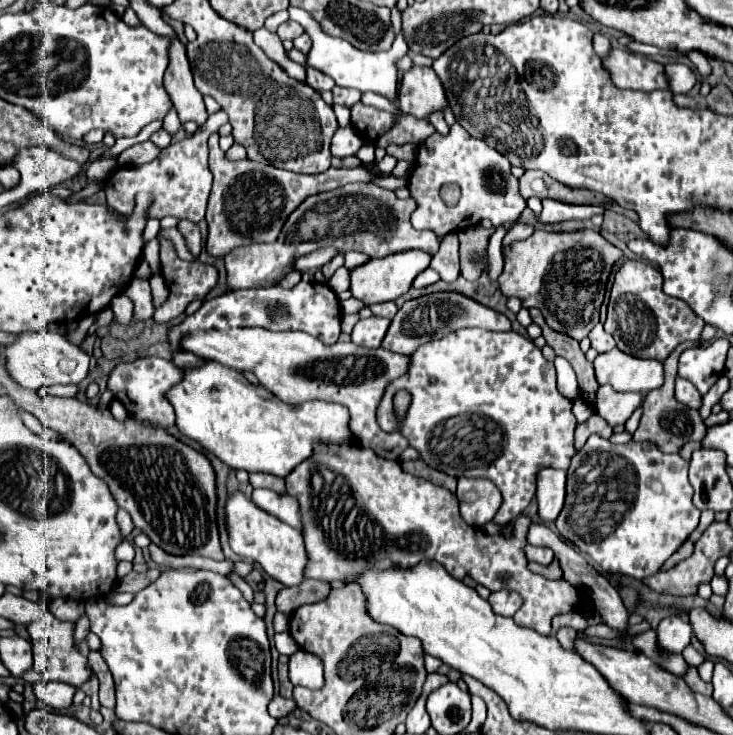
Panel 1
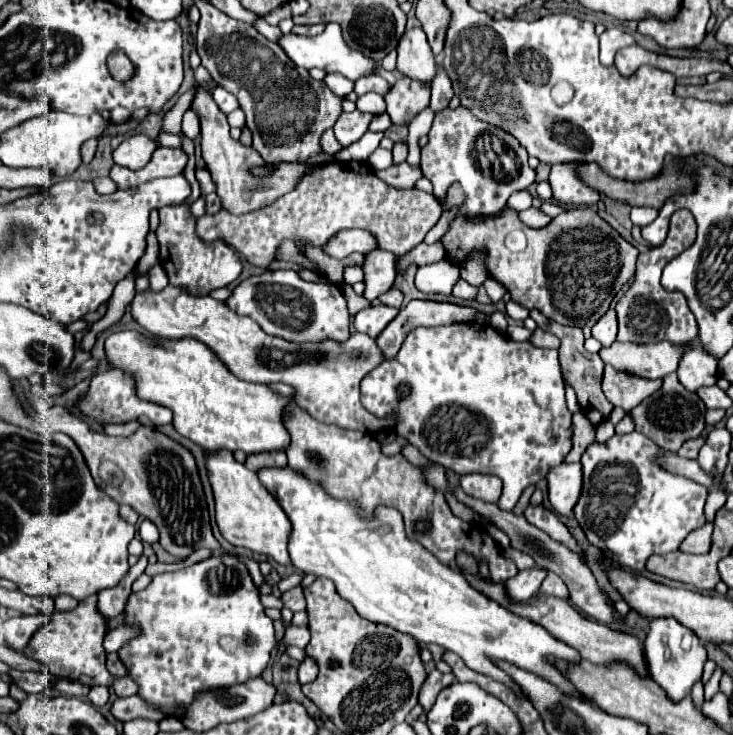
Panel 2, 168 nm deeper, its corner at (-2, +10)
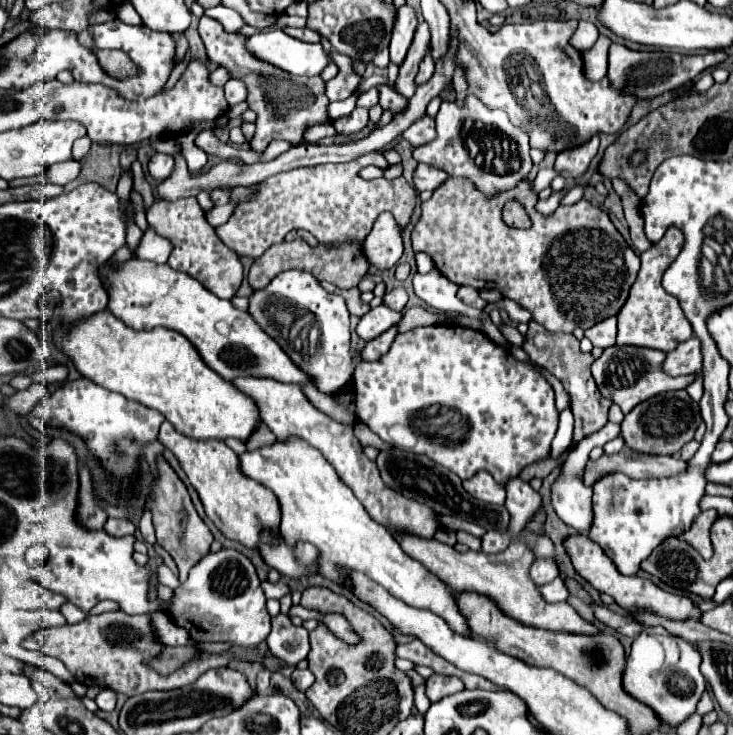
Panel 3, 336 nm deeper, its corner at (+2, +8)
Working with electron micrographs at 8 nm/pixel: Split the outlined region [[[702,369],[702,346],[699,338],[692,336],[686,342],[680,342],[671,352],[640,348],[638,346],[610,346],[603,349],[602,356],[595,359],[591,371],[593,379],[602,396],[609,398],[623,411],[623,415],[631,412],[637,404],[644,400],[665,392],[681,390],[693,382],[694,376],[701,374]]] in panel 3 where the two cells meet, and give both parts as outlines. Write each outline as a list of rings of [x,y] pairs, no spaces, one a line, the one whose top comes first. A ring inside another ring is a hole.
[[[692,336],[686,342],[680,342],[671,352],[666,352],[662,369],[674,377],[701,374],[702,346],[699,338]]]
[[[610,346],[603,349],[602,356],[595,359],[591,371],[593,379],[602,396],[609,398],[623,411],[623,415],[631,412],[637,404],[665,392],[681,390],[693,382],[694,376],[671,376],[663,372],[663,351],[640,348],[638,346]]]

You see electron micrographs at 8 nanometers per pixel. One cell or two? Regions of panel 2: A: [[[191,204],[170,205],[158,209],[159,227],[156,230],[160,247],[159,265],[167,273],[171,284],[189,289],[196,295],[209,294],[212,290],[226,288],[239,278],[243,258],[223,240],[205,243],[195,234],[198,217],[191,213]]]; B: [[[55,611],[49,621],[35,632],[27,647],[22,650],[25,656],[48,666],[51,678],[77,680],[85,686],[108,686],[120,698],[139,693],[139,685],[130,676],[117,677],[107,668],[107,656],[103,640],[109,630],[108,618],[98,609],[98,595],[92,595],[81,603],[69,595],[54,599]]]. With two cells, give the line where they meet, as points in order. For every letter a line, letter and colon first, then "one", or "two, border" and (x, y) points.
A: one
B: two, border (79, 602), (73, 609), (55, 611)

